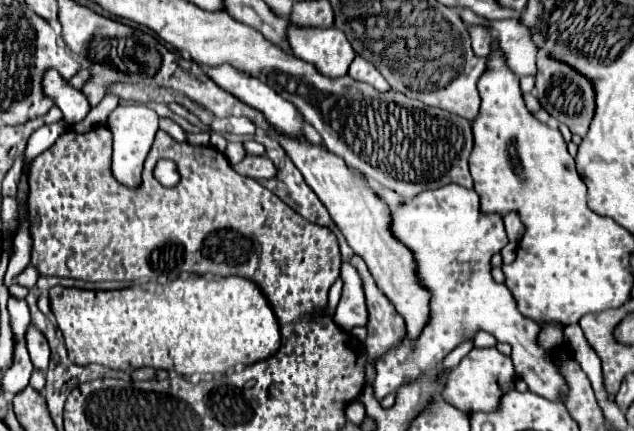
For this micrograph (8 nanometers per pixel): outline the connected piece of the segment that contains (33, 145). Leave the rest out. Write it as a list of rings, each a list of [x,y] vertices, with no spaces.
[[[58,121],[58,123],[52,123],[52,125],[42,125],[40,129],[36,129],[30,139],[28,139],[28,145],[24,149],[24,167],[22,167],[22,173],[28,177],[30,175],[30,161],[40,155],[44,149],[48,149],[56,137],[60,137],[60,133],[66,129],[64,121]]]

